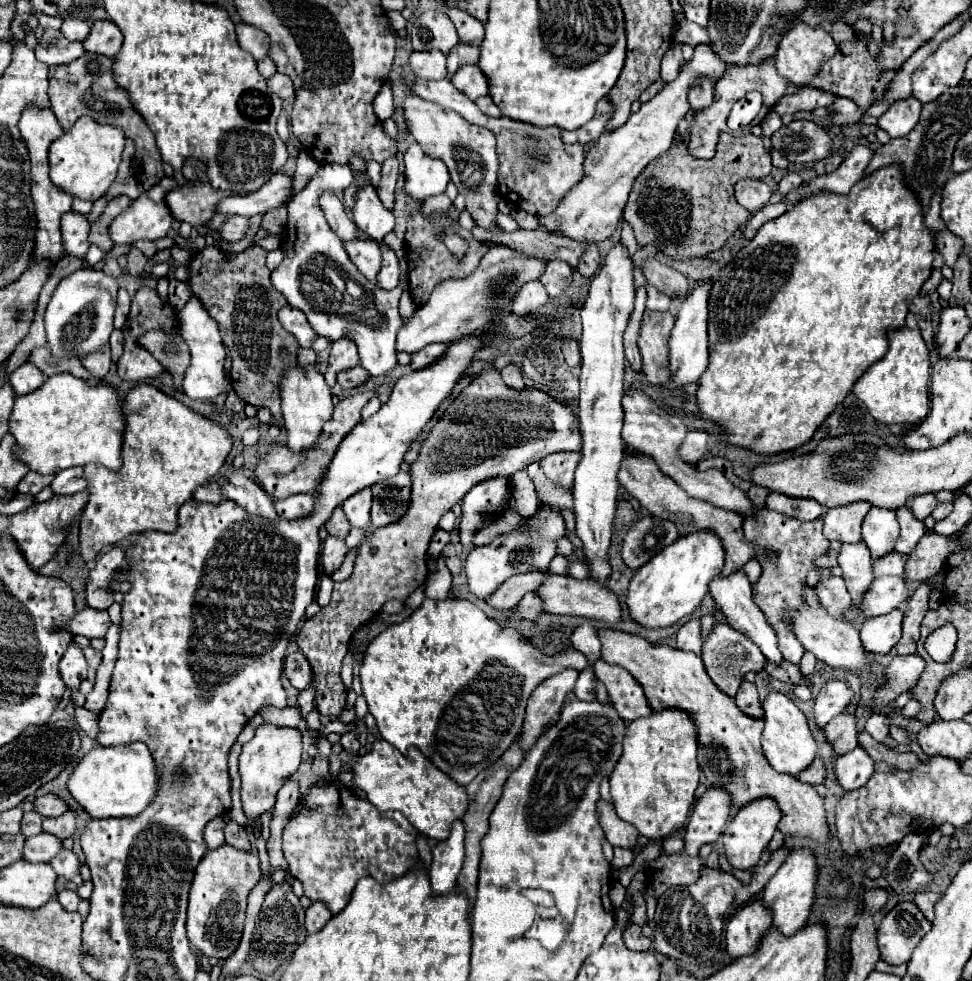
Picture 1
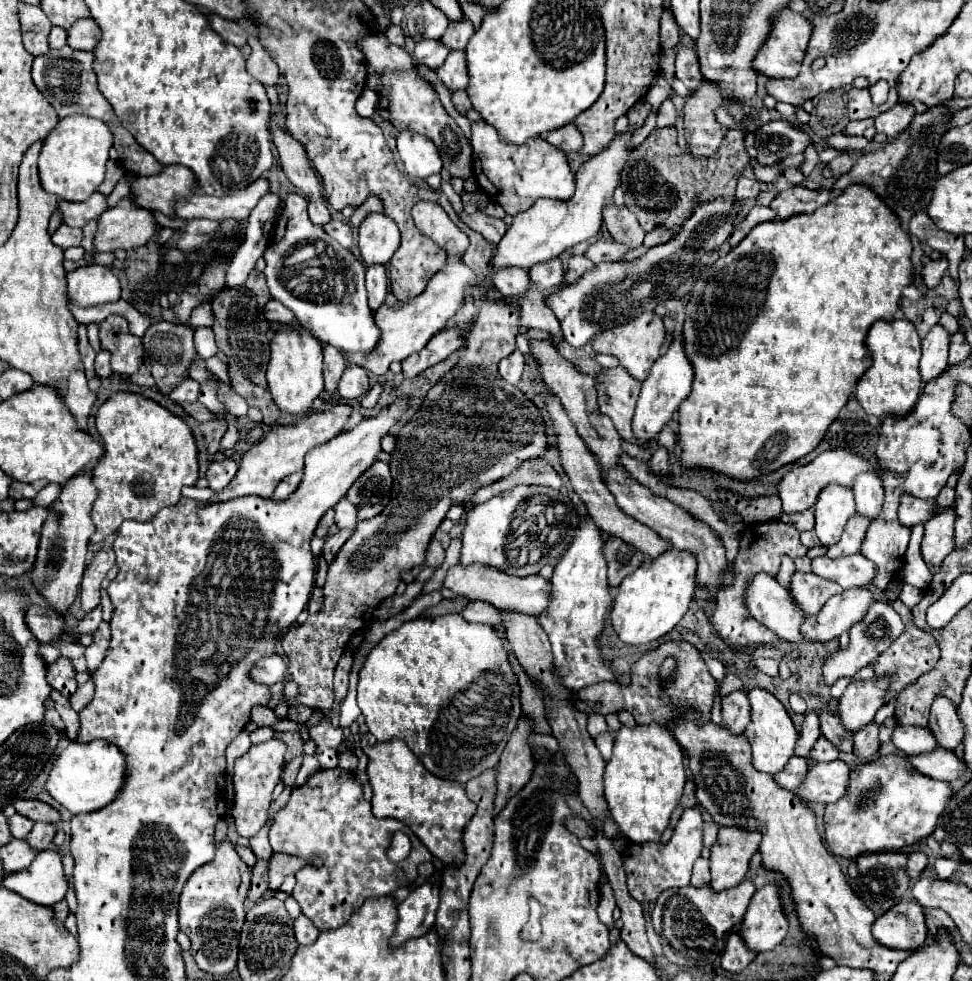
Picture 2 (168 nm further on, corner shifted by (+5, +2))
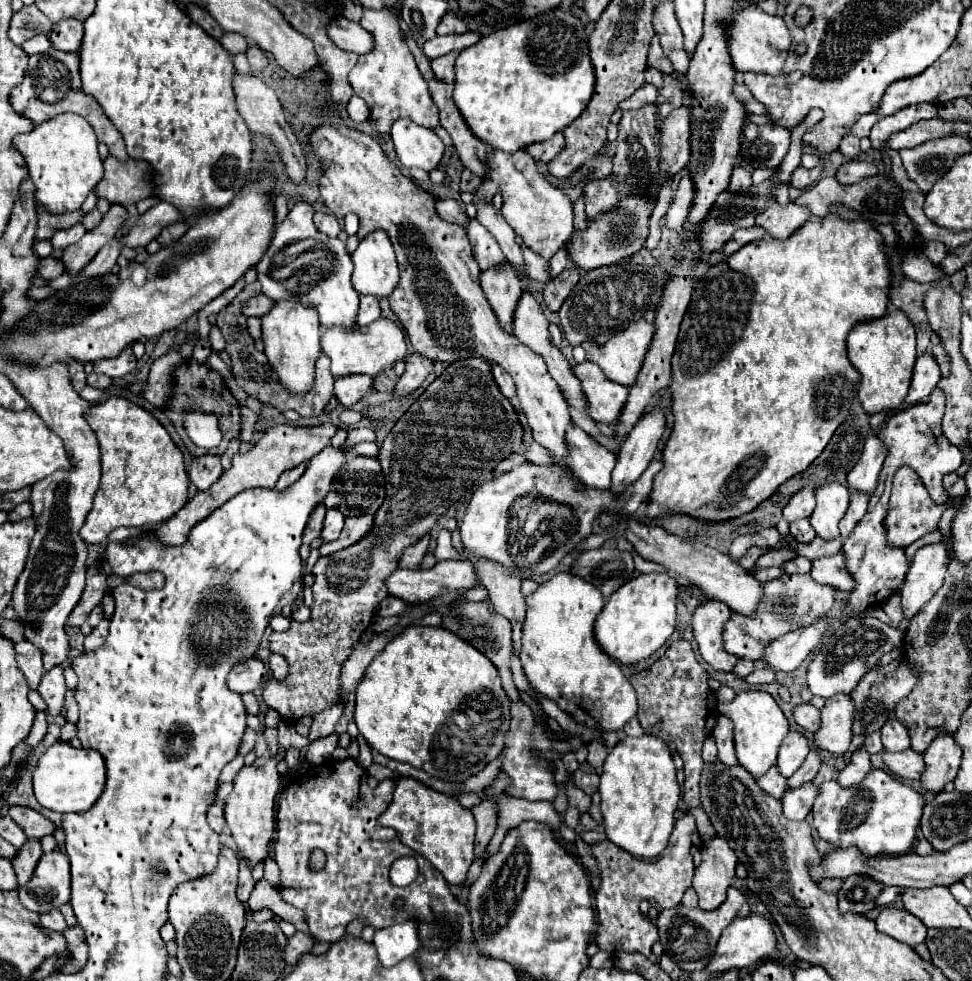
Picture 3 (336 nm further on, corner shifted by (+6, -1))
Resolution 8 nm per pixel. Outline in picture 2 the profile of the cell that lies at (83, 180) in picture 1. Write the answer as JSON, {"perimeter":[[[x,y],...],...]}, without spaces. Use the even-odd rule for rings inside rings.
{"perimeter":[[[71,114],[67,118],[61,118],[59,124],[43,140],[39,152],[41,186],[47,192],[59,196],[61,200],[69,202],[87,200],[105,178],[109,148],[111,148],[111,132],[107,130],[107,126],[103,126],[103,122],[83,114]]]}

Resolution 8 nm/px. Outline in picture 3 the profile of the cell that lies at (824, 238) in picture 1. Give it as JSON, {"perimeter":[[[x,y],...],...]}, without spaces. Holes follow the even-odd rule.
{"perimeter":[[[828,215],[824,219],[810,219],[806,221],[806,225],[796,229],[796,233],[792,233],[786,241],[764,237],[760,241],[746,243],[746,247],[738,249],[734,255],[712,265],[706,271],[706,275],[696,283],[692,301],[680,325],[680,335],[672,357],[670,391],[674,387],[674,405],[672,405],[674,429],[662,451],[664,467],[654,477],[654,487],[650,493],[650,501],[660,507],[658,515],[664,515],[666,511],[680,511],[694,517],[702,517],[704,521],[724,521],[724,519],[740,517],[756,509],[756,505],[768,499],[776,491],[776,487],[782,485],[786,479],[794,477],[796,473],[802,473],[824,451],[836,427],[848,415],[852,399],[856,397],[856,391],[860,387],[860,373],[858,369],[854,369],[854,365],[848,359],[846,337],[854,325],[886,315],[890,283],[892,283],[892,271],[888,265],[888,255],[884,251],[884,239],[872,227],[872,223],[868,223],[862,217],[856,217],[854,221],[846,221],[838,215]]]}

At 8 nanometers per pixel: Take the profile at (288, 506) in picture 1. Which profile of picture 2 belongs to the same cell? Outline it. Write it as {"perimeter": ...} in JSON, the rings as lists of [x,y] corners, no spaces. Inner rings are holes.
{"perimeter":[[[295,472],[295,474],[289,474],[287,478],[283,478],[283,480],[279,482],[279,486],[275,488],[273,500],[283,500],[283,498],[289,498],[289,496],[295,492],[295,488],[299,486],[301,476],[303,476],[303,472]]]}

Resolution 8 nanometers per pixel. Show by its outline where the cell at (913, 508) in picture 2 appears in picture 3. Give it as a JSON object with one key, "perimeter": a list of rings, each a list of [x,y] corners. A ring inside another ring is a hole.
{"perimeter":[[[910,467],[898,469],[898,473],[894,475],[892,495],[890,495],[890,509],[888,509],[888,515],[886,515],[886,531],[888,531],[890,545],[908,547],[910,543],[924,537],[926,533],[936,531],[938,521],[940,521],[944,511],[946,511],[946,505],[938,505],[930,499],[930,495],[926,493],[926,487],[922,485],[920,477]]]}

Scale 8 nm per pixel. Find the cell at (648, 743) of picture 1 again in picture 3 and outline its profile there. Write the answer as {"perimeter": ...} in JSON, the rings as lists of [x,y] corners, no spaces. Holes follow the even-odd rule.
{"perimeter":[[[642,735],[618,741],[604,761],[598,791],[606,835],[612,843],[644,859],[652,859],[666,849],[680,799],[680,787],[672,753],[660,737]]]}

